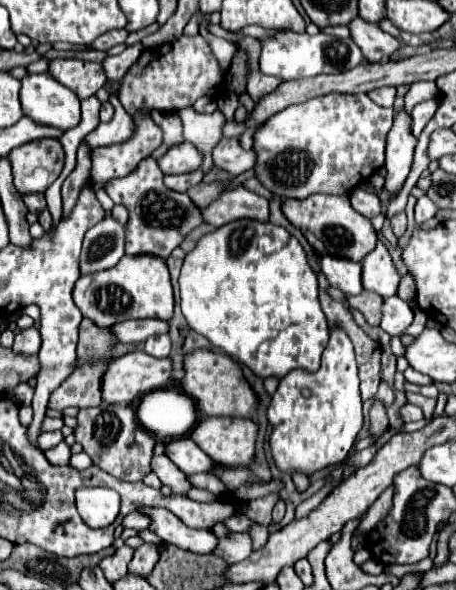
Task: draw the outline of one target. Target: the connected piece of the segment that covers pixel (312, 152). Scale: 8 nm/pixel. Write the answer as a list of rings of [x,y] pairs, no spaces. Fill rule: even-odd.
[[[328,94],[288,106],[286,110],[270,116],[254,132],[256,180],[280,198],[304,200],[310,194],[336,194],[350,196],[356,186],[366,182],[382,164],[386,152],[386,136],[394,122],[394,110],[382,108],[370,100],[368,94]]]

